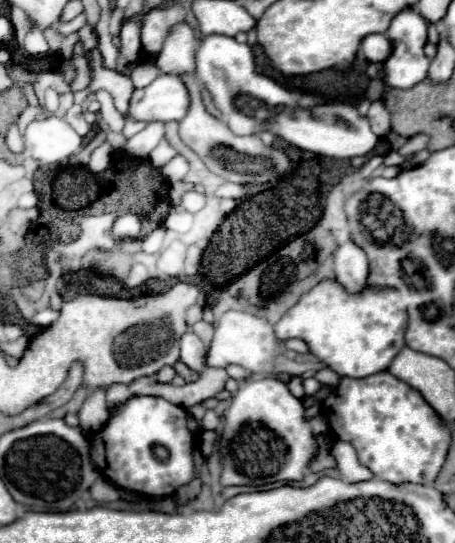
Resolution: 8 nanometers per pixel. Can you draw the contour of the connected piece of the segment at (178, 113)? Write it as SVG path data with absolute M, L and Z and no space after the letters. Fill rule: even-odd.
M159 75L143 89L135 89L129 113L139 121L181 121L189 111L189 91L179 75Z

